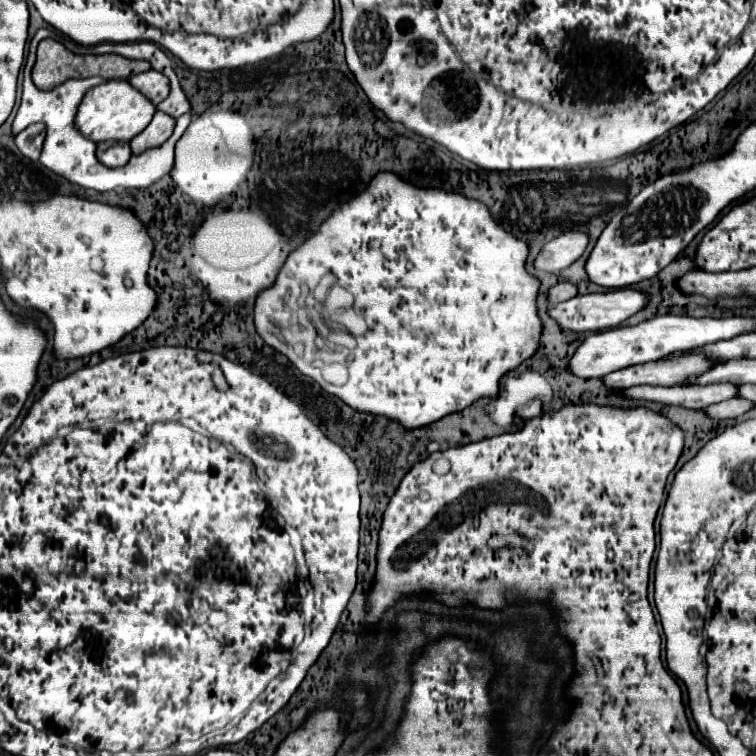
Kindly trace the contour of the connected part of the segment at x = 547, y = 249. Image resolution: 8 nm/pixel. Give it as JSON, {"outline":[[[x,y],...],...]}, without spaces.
{"outline":[[[576,231],[562,233],[560,237],[552,239],[548,245],[542,247],[538,257],[534,259],[534,269],[544,273],[560,273],[584,253],[586,245],[588,237],[584,237],[584,233]]]}

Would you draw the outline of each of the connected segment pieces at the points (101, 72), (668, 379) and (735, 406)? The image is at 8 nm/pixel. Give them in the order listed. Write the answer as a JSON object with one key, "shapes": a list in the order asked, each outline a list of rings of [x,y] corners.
{"shapes":[[[[42,39],[38,45],[36,65],[32,69],[32,81],[38,89],[46,91],[68,79],[82,79],[82,77],[94,77],[94,75],[98,75],[102,79],[128,79],[128,77],[138,75],[148,69],[150,69],[148,61],[132,61],[132,59],[126,59],[120,55],[74,55],[62,43],[58,43],[54,39]]],[[[700,355],[658,359],[652,363],[612,371],[602,377],[602,383],[608,389],[626,389],[634,385],[684,385],[686,377],[704,373],[704,369],[710,369],[714,363],[716,359],[706,359]]],[[[734,397],[734,399],[728,399],[728,401],[708,405],[704,409],[704,413],[712,419],[734,419],[734,417],[746,413],[748,409],[752,409],[752,405],[754,405],[752,401],[740,401],[738,397]]]]}

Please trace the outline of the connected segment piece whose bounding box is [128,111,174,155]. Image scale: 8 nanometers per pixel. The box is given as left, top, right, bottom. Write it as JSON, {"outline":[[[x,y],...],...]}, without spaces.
{"outline":[[[156,111],[152,121],[148,123],[148,127],[128,143],[132,149],[132,155],[140,155],[142,151],[146,151],[150,147],[162,145],[164,139],[168,139],[172,135],[172,129],[174,129],[174,119],[162,111]]]}

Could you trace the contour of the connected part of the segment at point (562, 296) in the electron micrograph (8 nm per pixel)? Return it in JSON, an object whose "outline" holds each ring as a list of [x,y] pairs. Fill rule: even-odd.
{"outline":[[[556,283],[554,287],[548,289],[548,301],[554,303],[554,305],[562,303],[562,301],[568,301],[574,295],[578,295],[578,291],[572,283]]]}

